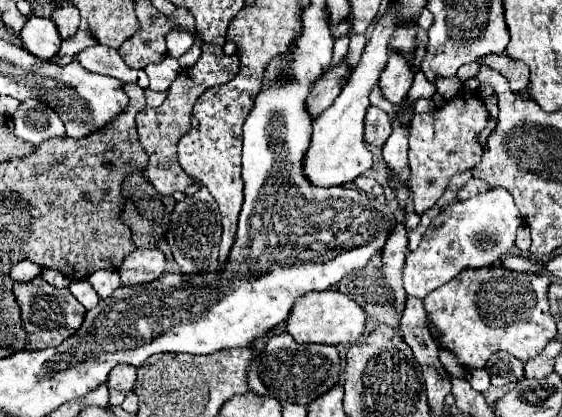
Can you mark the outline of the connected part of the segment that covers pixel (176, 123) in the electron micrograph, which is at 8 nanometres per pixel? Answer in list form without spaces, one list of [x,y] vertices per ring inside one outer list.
[[[204,44],[200,60],[192,68],[182,70],[178,74],[178,78],[172,82],[172,86],[168,88],[168,96],[166,96],[164,104],[158,106],[158,108],[144,108],[136,116],[140,144],[144,146],[144,150],[148,154],[148,166],[146,166],[144,174],[154,184],[154,188],[158,188],[158,192],[162,192],[164,196],[174,194],[176,190],[182,192],[182,190],[186,190],[188,186],[194,184],[194,180],[190,180],[182,172],[182,168],[178,166],[178,162],[176,162],[176,144],[182,138],[182,132],[186,128],[190,128],[192,108],[194,108],[198,96],[202,92],[206,92],[208,88],[216,86],[216,84],[230,82],[238,74],[238,68],[240,68],[238,56],[226,56],[218,46]]]

